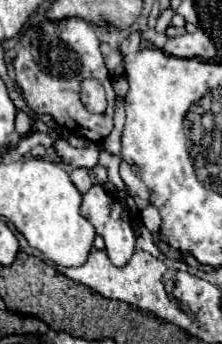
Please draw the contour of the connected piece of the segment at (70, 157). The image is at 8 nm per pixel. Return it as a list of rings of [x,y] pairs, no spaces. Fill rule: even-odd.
[[[67,140],[55,142],[55,152],[61,156],[63,164],[71,164],[73,168],[93,168],[95,166],[95,144],[85,140],[83,148],[73,148]]]

